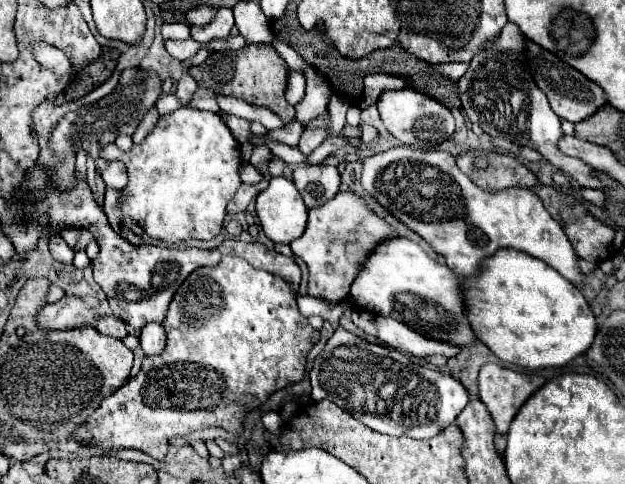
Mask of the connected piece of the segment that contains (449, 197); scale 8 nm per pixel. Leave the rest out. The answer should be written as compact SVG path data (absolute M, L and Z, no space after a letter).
M400 145L400 147L384 151L384 153L366 157L360 183L368 195L372 195L384 209L388 209L408 229L418 233L438 255L442 255L446 259L446 265L450 269L454 269L454 273L460 277L478 273L480 263L486 257L494 255L502 247L510 247L510 249L524 251L524 253L548 263L560 275L564 275L568 281L572 281L576 285L584 283L584 275L580 273L578 263L576 263L576 253L574 253L564 229L544 209L542 199L534 191L522 189L522 187L512 187L512 189L502 189L502 191L484 191L478 185L474 185L456 167L454 157L446 151L438 151L438 149L424 151L424 149Z

